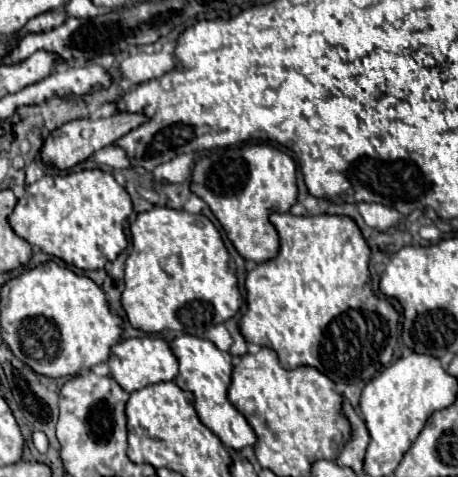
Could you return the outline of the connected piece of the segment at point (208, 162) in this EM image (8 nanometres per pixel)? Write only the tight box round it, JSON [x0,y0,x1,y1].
[190,143,296,263]

